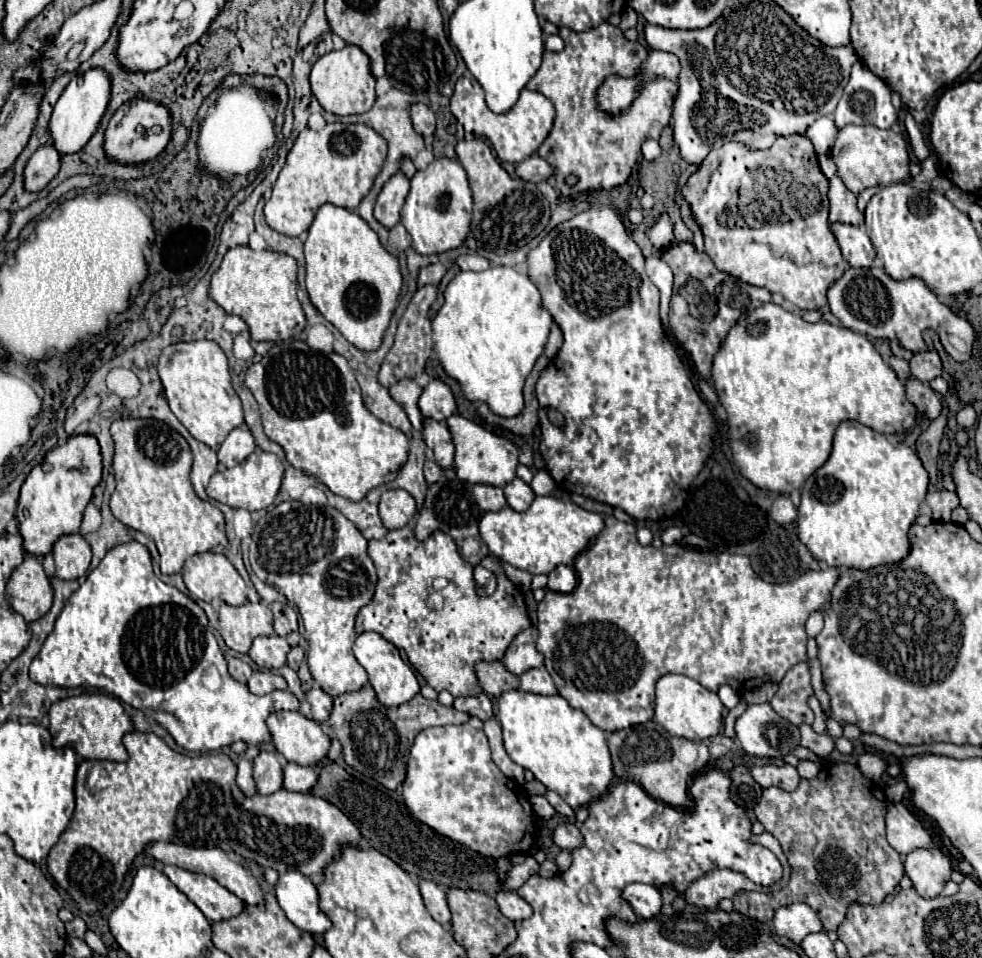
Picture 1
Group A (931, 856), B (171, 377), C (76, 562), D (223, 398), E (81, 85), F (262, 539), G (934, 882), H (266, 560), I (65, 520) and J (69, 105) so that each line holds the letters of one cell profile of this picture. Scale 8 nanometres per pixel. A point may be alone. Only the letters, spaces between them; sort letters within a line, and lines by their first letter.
A G
B D
C
E J
F H
I

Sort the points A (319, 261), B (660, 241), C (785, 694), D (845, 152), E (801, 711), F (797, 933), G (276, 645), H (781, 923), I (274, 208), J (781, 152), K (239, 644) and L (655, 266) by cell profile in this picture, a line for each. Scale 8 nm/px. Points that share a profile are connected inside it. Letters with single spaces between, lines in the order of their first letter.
A
B
C E
D
F H
G
I
J
K
L

